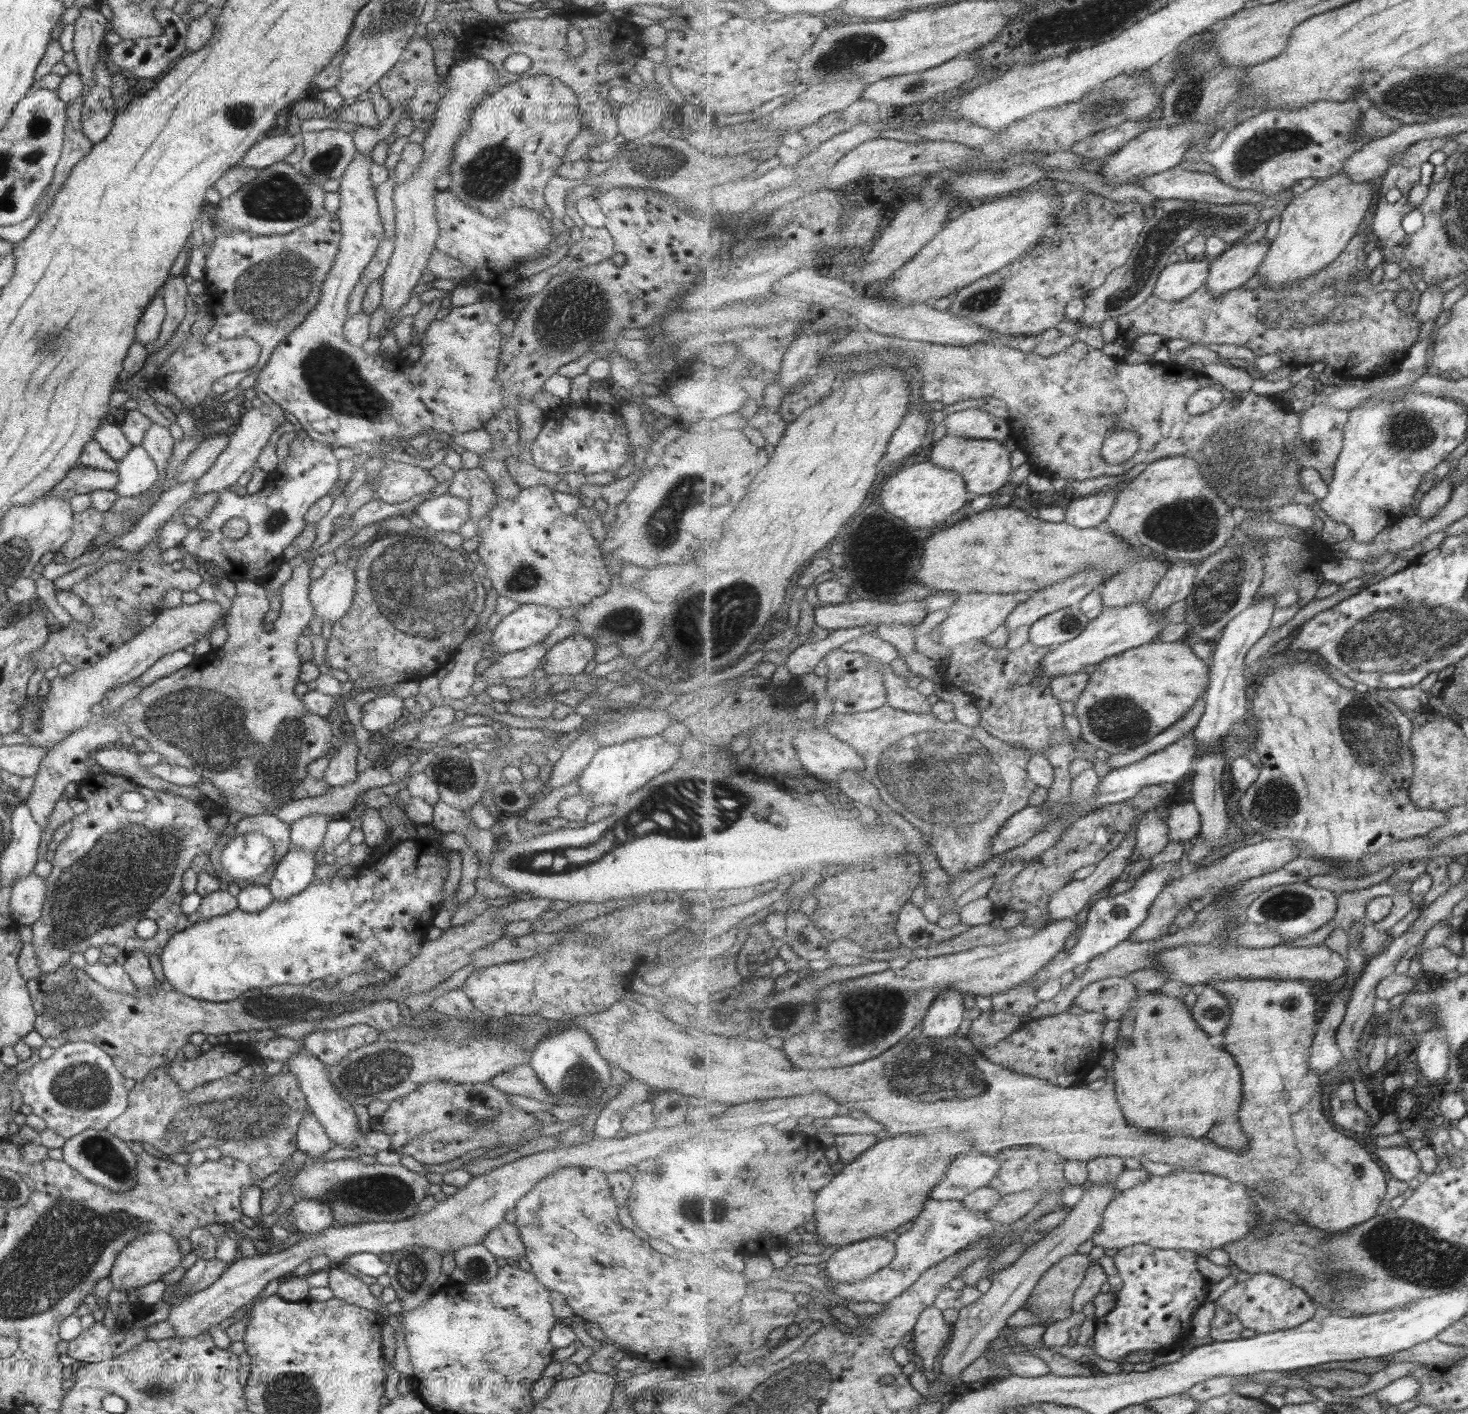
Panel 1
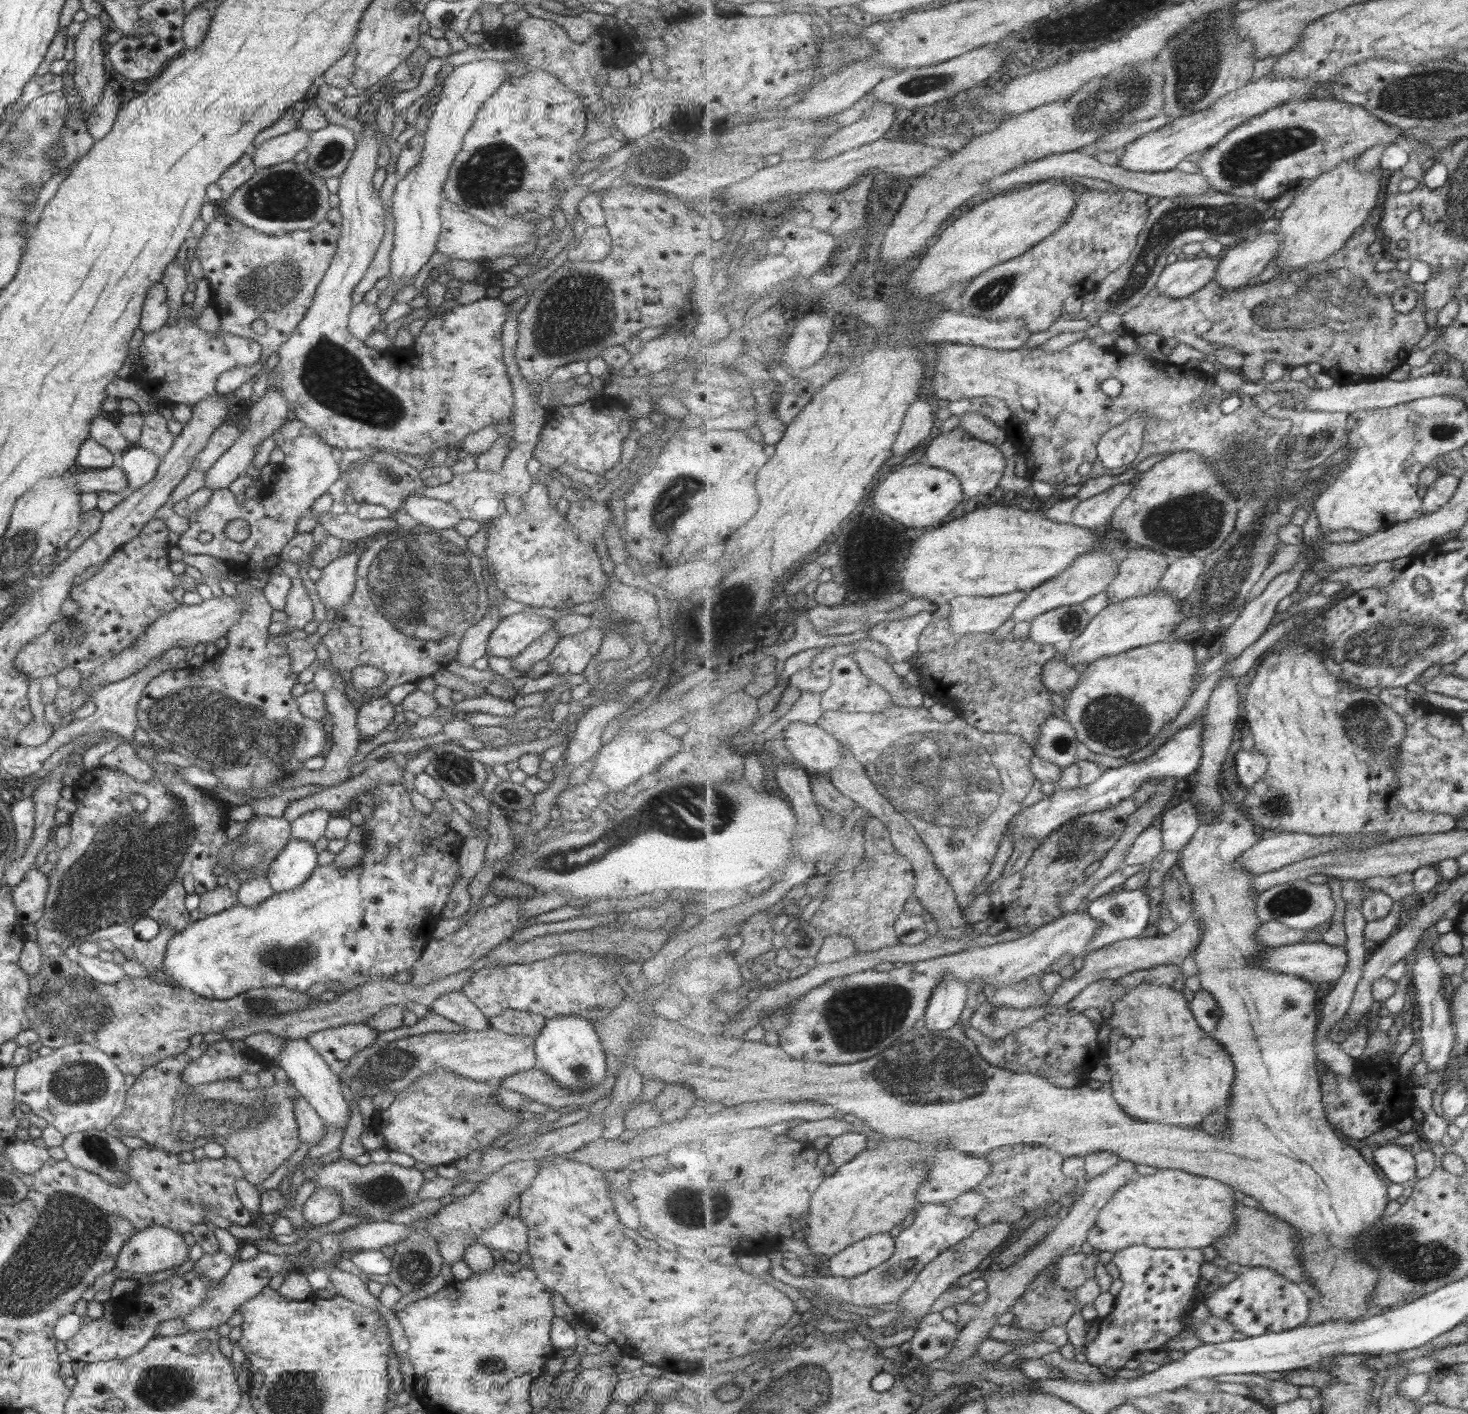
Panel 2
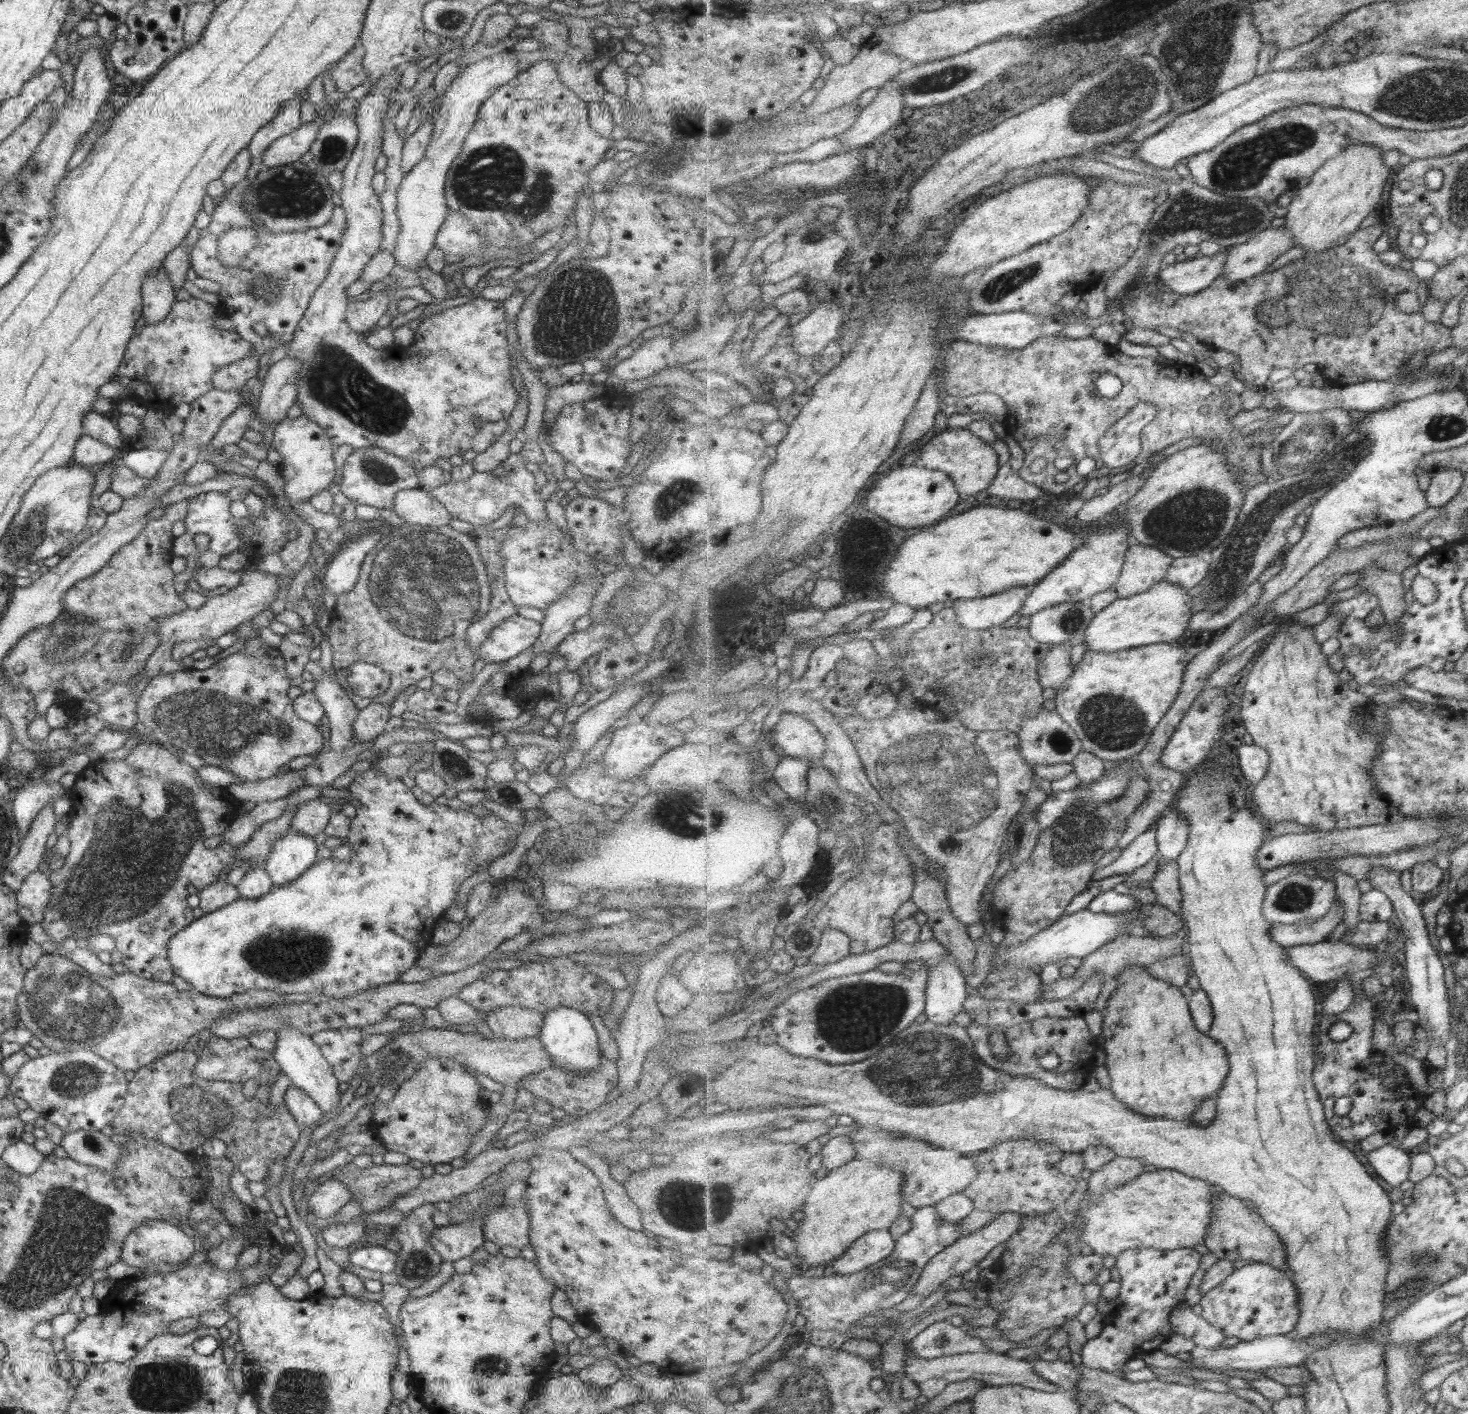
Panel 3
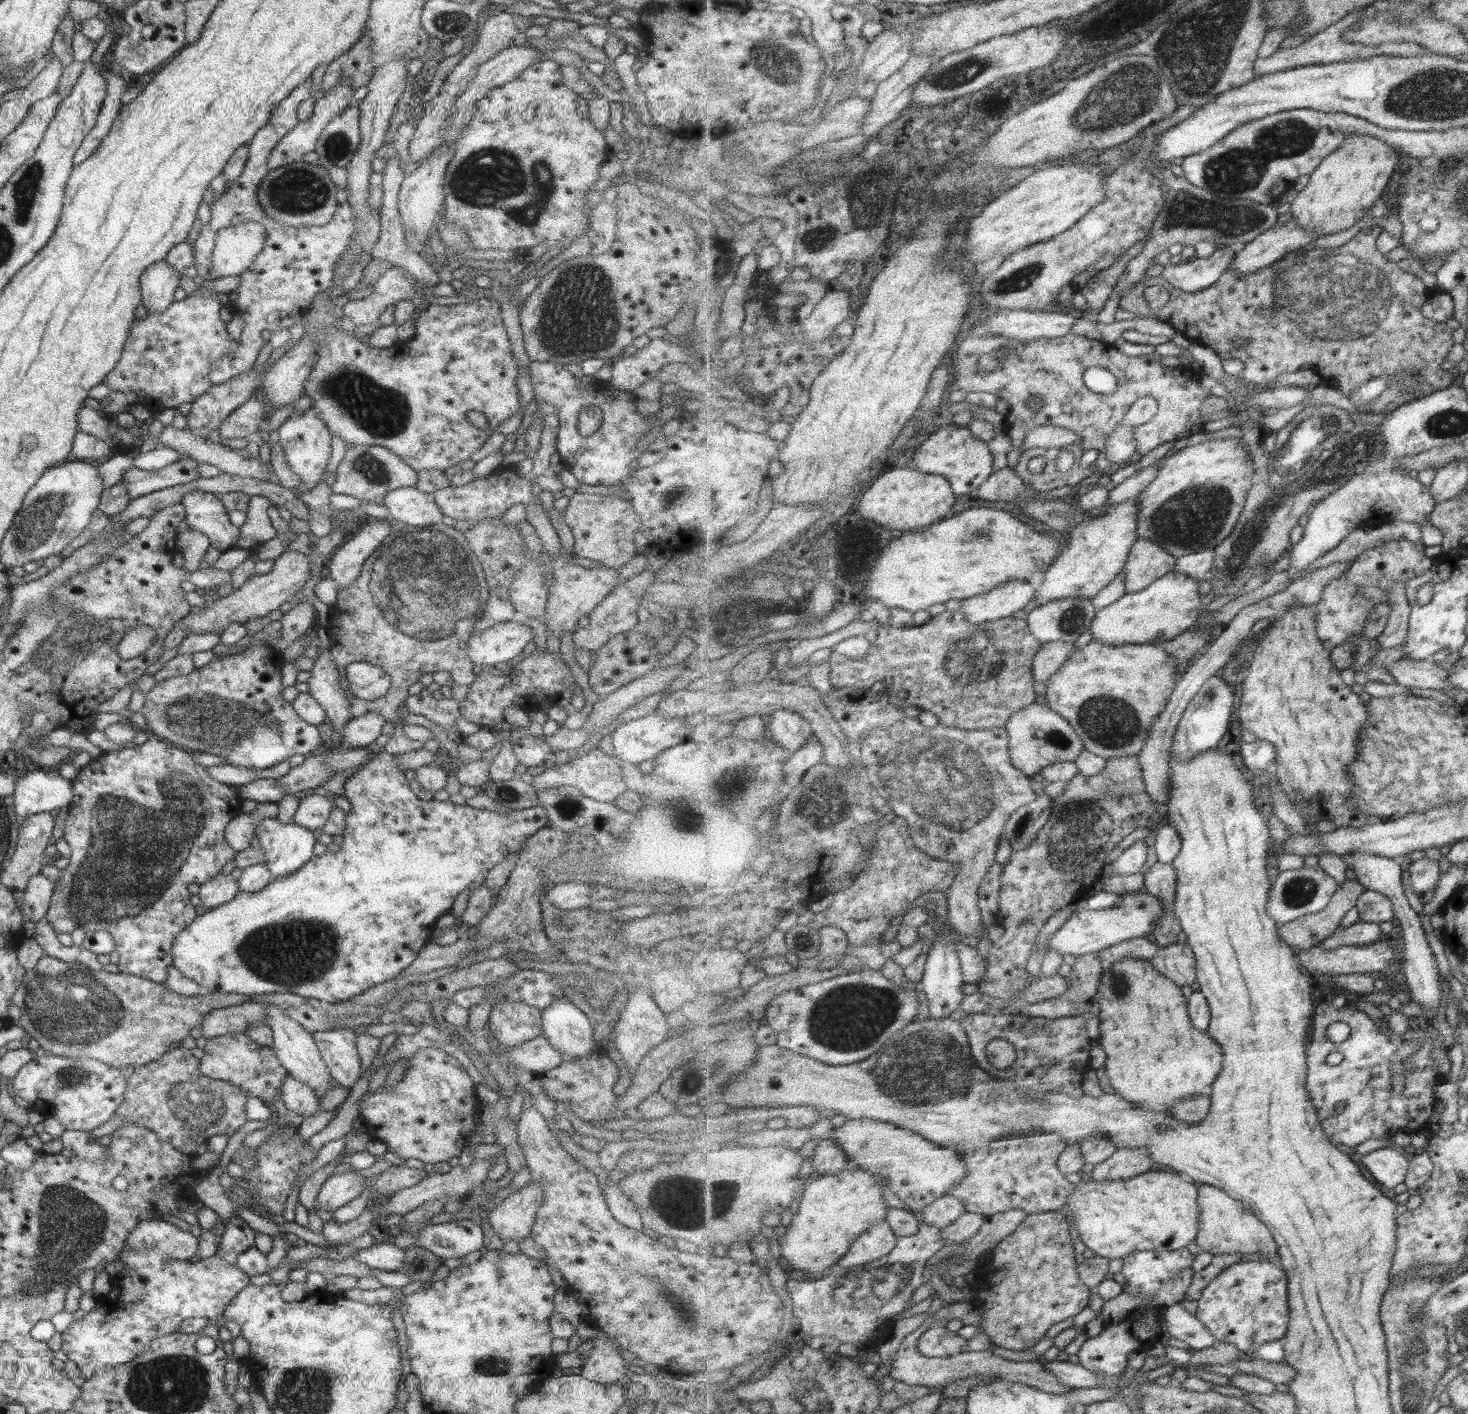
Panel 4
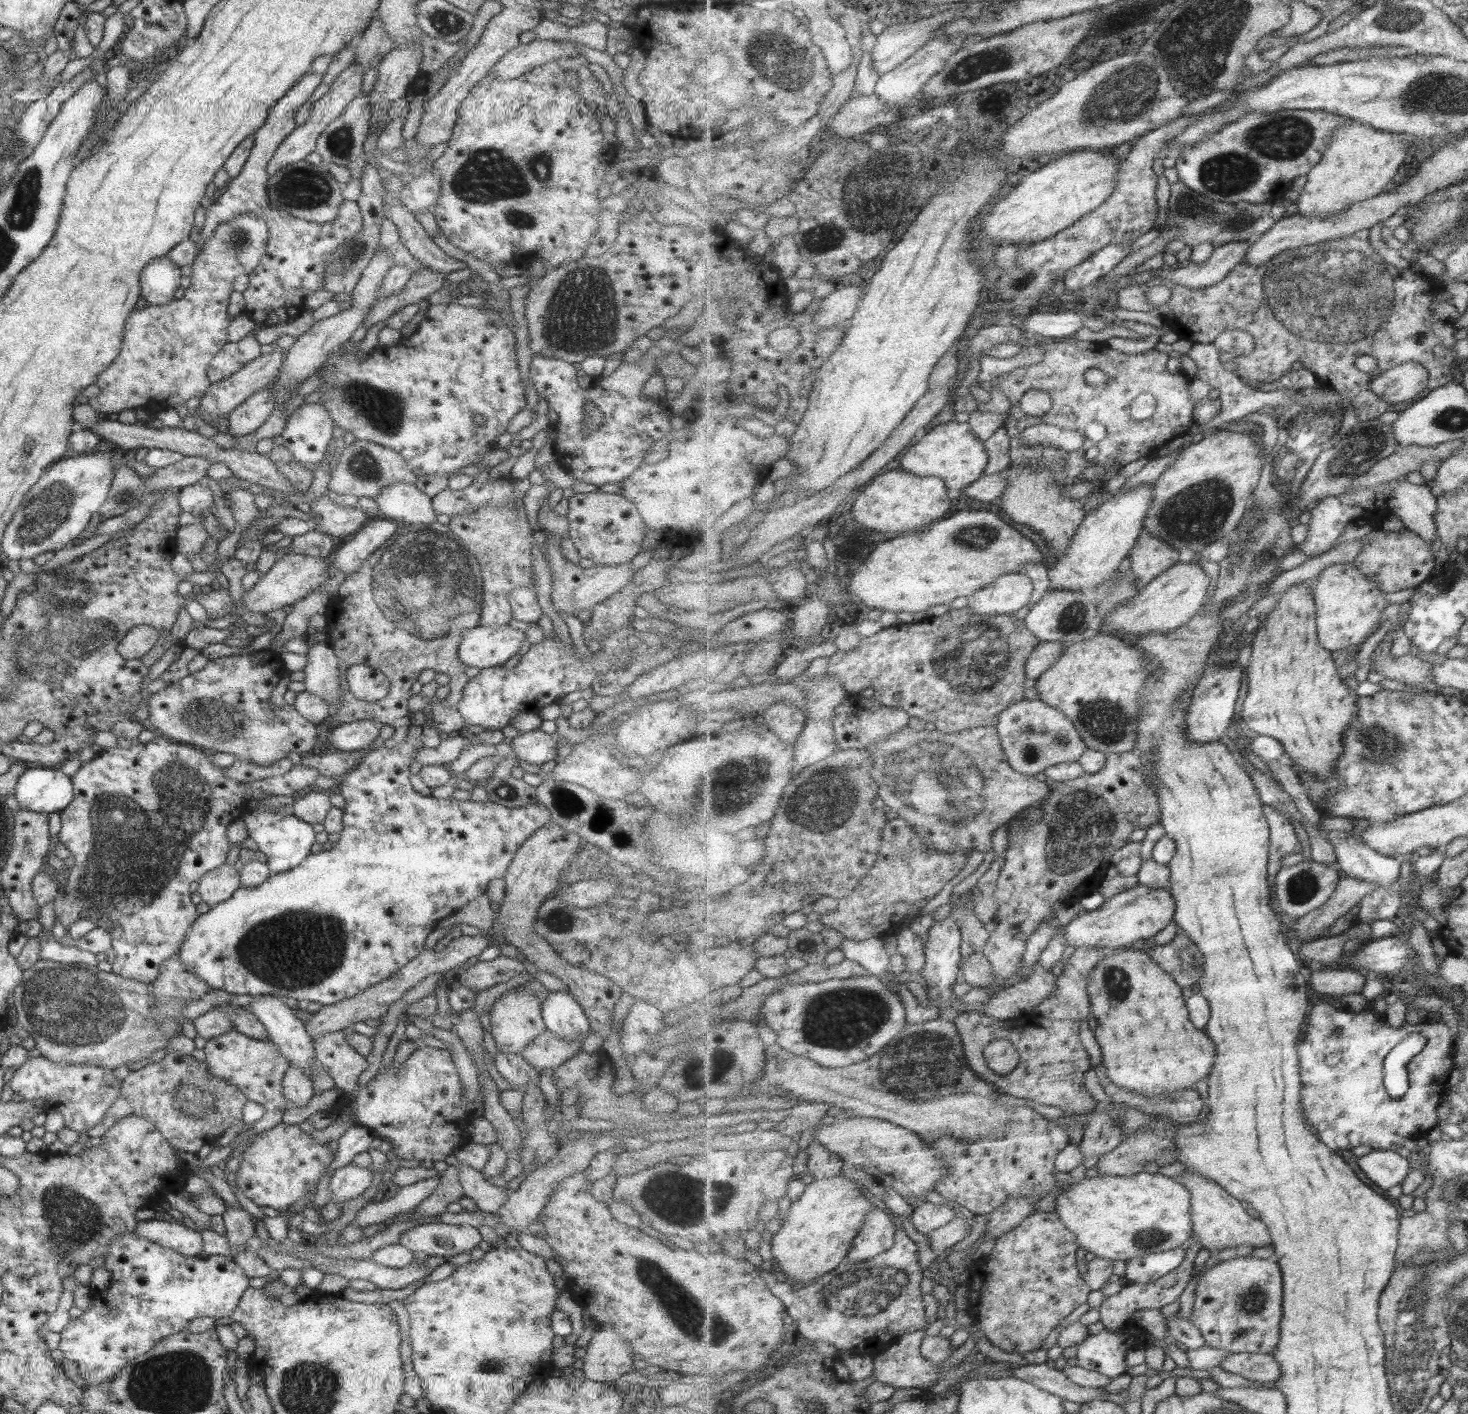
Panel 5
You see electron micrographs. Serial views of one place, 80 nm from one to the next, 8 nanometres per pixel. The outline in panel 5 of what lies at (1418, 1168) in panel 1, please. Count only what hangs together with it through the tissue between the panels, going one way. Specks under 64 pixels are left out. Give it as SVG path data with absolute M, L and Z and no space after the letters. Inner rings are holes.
M1375 1150L1360 1156L1356 1164L1366 1177L1382 1189L1402 1185L1410 1173L1411 1155L1403 1151Z

